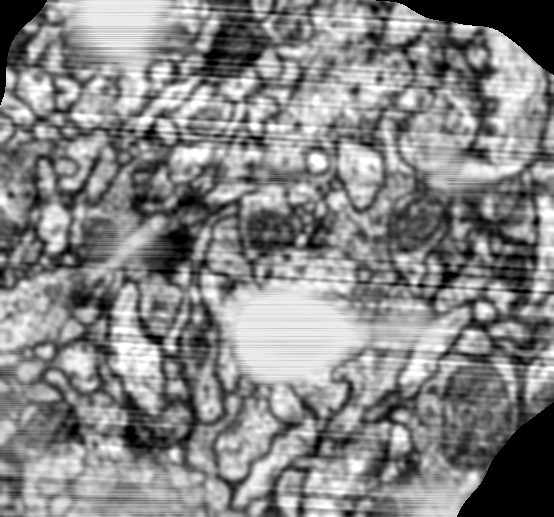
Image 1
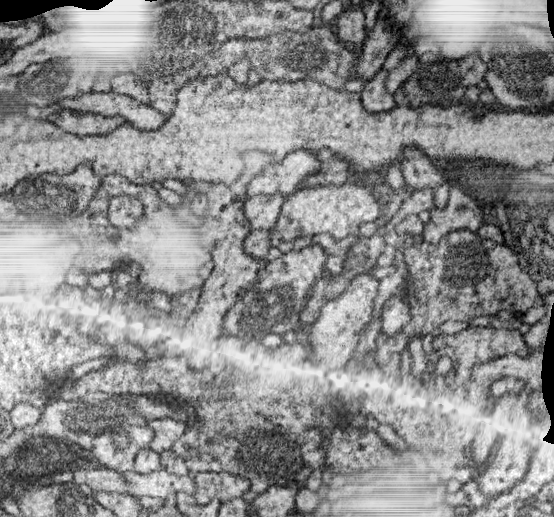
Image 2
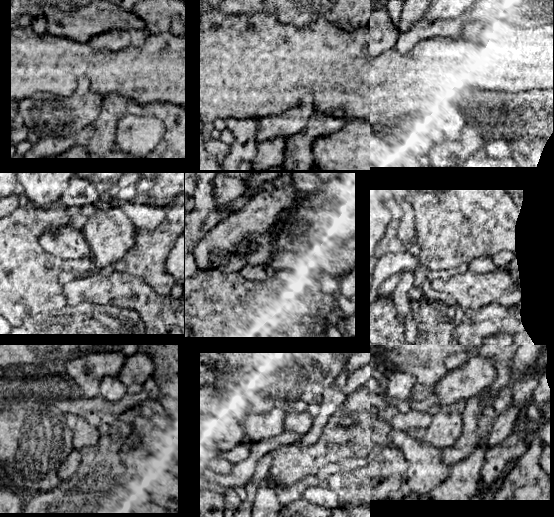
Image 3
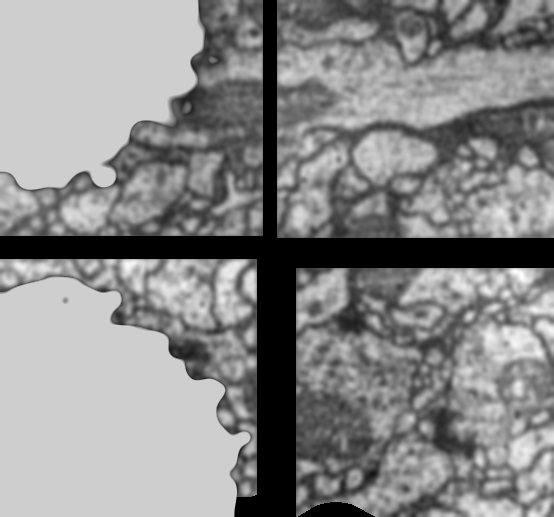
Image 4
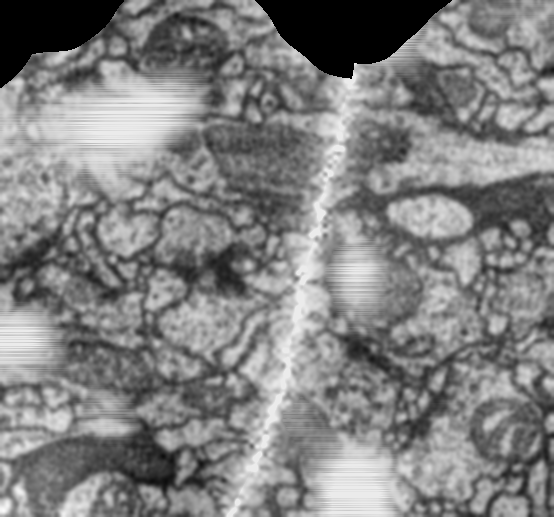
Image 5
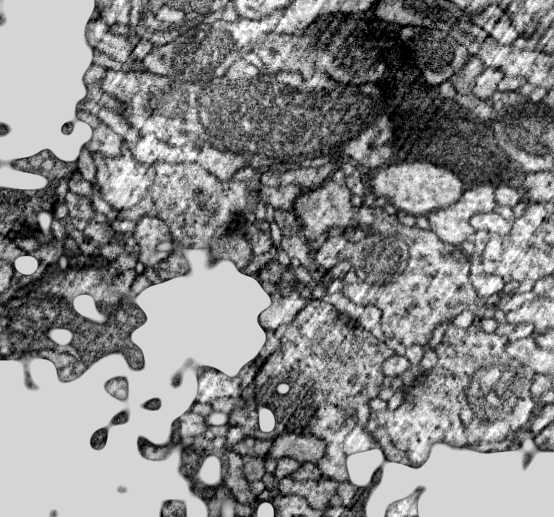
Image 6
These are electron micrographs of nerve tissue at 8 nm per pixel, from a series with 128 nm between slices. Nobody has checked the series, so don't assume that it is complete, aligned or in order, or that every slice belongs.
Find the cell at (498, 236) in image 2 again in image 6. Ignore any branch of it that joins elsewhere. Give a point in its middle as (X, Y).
(543, 187)

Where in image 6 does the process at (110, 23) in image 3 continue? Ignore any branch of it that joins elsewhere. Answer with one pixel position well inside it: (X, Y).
(96, 34)

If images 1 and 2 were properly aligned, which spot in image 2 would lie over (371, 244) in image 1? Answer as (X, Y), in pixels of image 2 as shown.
(98, 220)

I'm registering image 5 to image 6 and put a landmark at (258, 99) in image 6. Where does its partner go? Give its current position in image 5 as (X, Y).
(271, 144)

